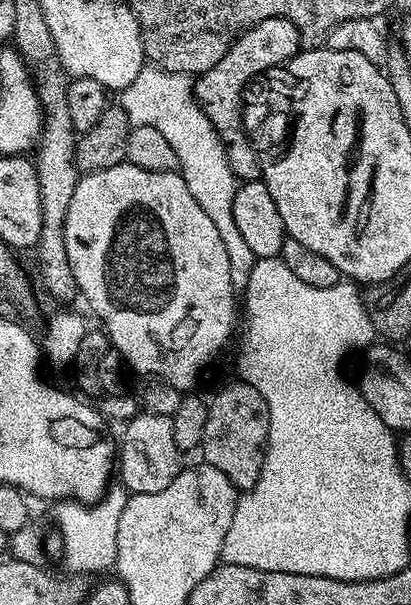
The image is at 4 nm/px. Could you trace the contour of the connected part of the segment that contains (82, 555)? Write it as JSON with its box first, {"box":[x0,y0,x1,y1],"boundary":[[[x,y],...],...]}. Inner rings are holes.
{"box":[56,484,129,571],"boundary":[[[112,484],[97,502],[85,504],[64,500],[57,505],[60,507],[56,510],[56,522],[60,525],[60,542],[64,545],[64,562],[70,569],[111,571],[115,567],[118,524],[129,497],[123,485]]]}

